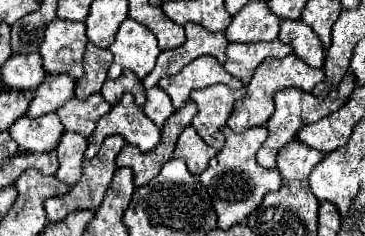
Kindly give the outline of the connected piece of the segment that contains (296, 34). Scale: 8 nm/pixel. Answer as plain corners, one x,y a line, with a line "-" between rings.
282,21
280,25
280,41
292,45
294,53
306,61
310,67
320,69
324,65
324,47
320,51
318,35
302,21

